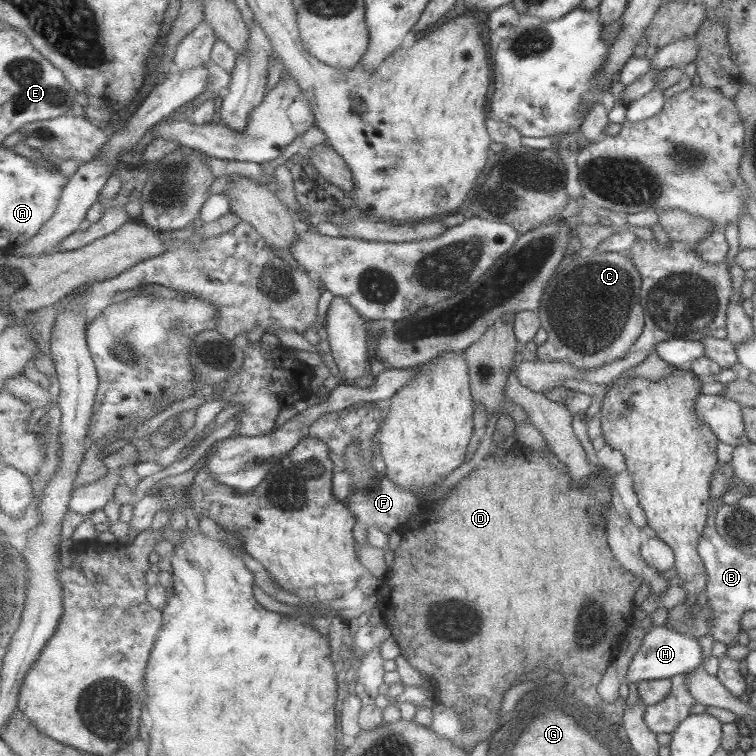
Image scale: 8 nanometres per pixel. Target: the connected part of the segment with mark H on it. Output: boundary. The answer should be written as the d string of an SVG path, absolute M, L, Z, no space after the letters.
M666 625L651 627L641 640L641 644L634 650L634 655L629 661L624 682L627 685L640 680L671 678L675 675L683 675L693 667L702 666L701 647L697 638L677 632Z

